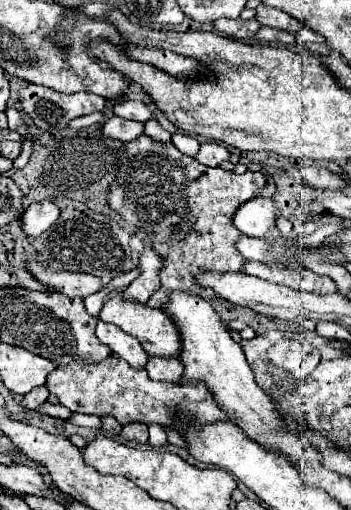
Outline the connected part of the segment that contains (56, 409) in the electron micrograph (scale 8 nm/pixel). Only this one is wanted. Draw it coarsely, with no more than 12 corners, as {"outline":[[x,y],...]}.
{"outline":[[44,402],[36,410],[54,418],[70,418],[62,404]]}

